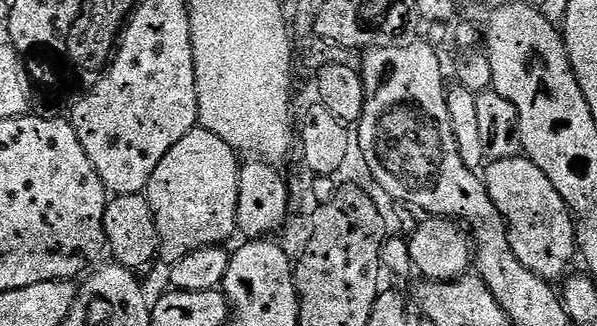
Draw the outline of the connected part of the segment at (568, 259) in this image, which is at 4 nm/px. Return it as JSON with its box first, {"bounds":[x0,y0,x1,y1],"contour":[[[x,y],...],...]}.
{"bounds":[483,154,579,282],"contour":[[[518,154],[492,161],[484,169],[483,179],[489,197],[505,217],[515,258],[519,258],[519,262],[523,262],[523,266],[536,276],[550,282],[560,281],[570,271],[568,268],[573,264],[573,256],[575,260],[579,252],[577,226],[567,202],[563,202],[559,190],[551,186],[551,178],[547,178],[547,174],[543,174],[543,170],[539,170],[528,156]]]}

